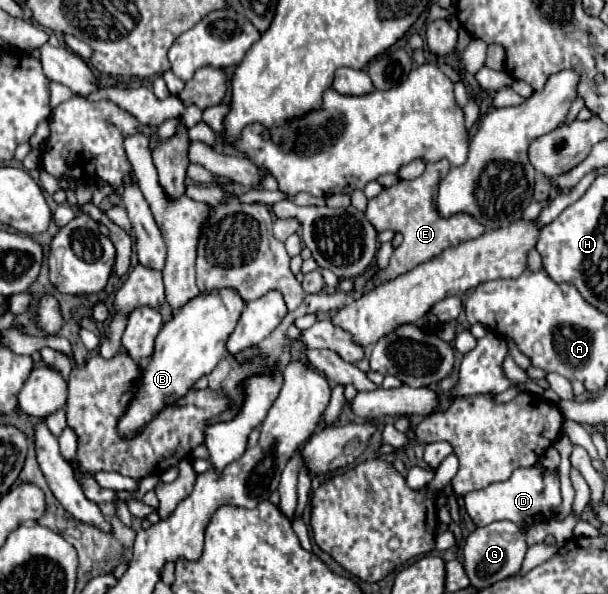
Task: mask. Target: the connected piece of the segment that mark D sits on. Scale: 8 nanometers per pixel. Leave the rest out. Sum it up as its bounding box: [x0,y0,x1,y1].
[464,465,562,531]

